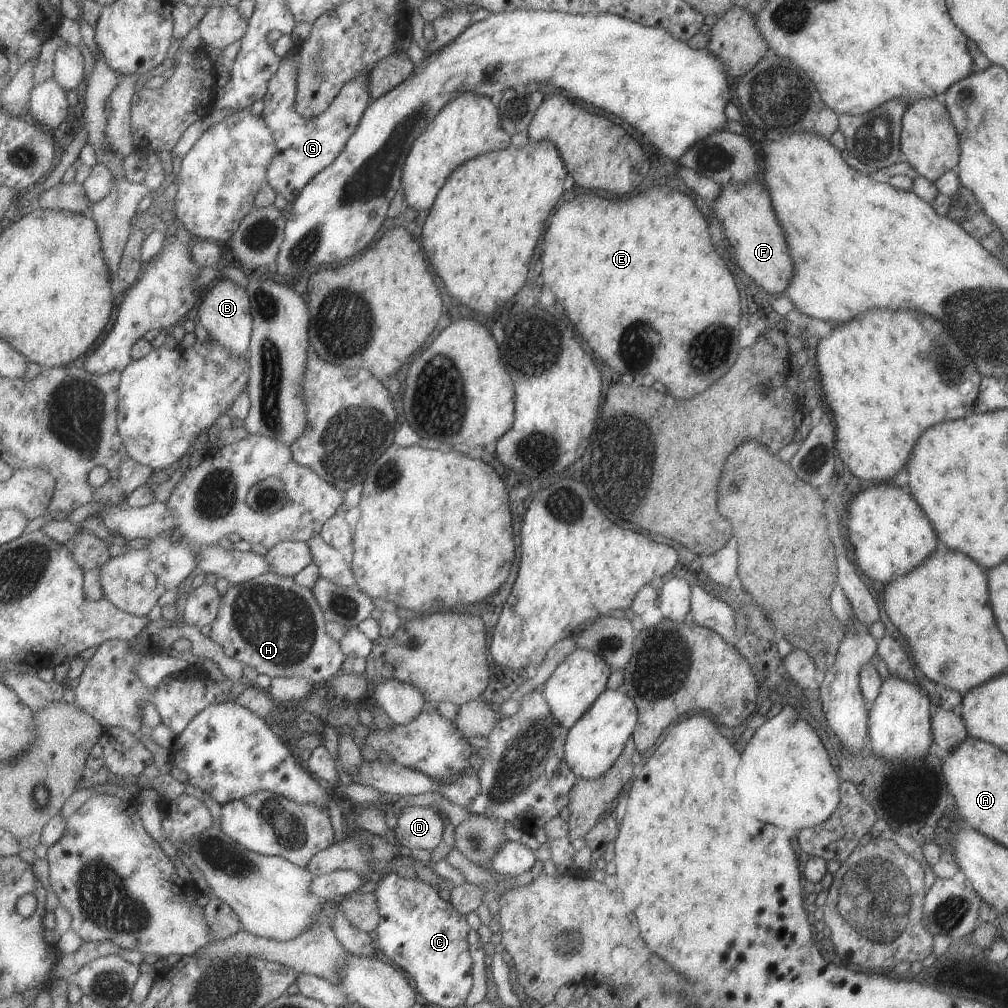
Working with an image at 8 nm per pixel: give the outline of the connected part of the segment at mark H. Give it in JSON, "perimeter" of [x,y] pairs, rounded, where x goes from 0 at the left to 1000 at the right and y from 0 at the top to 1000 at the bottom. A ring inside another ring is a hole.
{"perimeter":[[[263,568],[241,579],[227,580],[219,595],[218,610],[209,620],[207,632],[220,642],[224,651],[270,674],[295,671],[317,679],[339,669],[338,661],[345,652],[342,651],[338,637],[326,629],[321,603],[314,595],[313,588],[308,583],[297,581],[291,572],[280,572],[275,568]]]}

